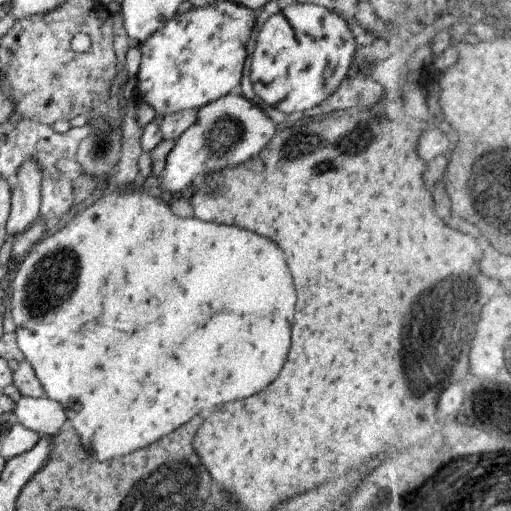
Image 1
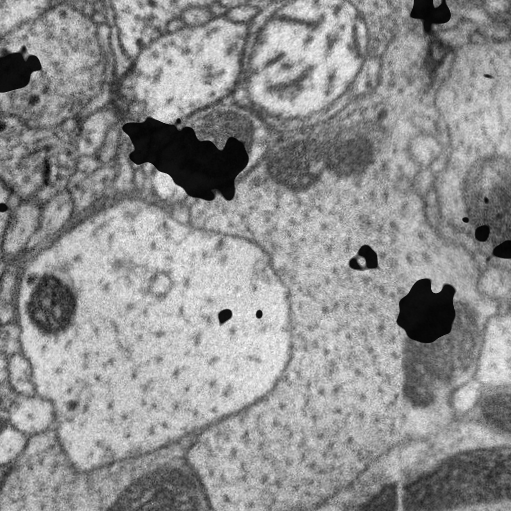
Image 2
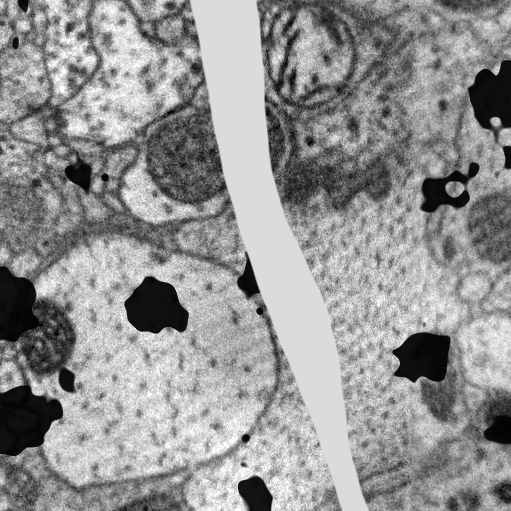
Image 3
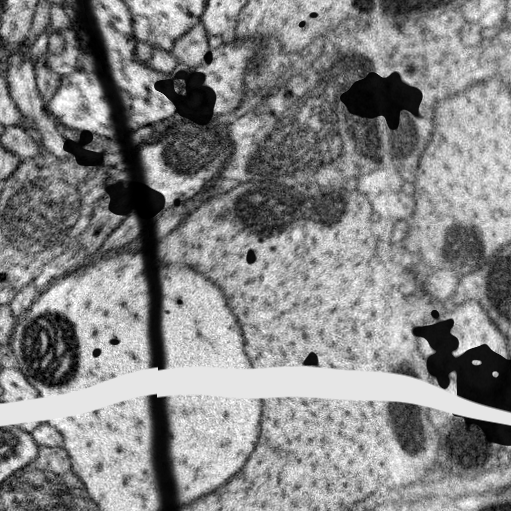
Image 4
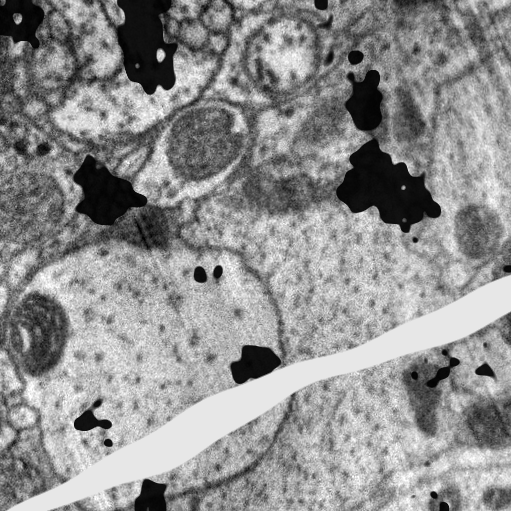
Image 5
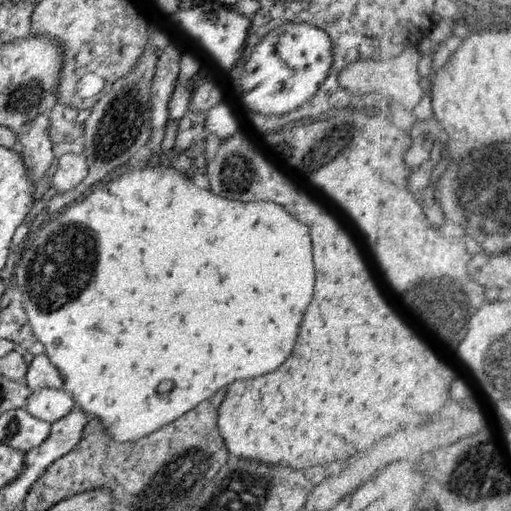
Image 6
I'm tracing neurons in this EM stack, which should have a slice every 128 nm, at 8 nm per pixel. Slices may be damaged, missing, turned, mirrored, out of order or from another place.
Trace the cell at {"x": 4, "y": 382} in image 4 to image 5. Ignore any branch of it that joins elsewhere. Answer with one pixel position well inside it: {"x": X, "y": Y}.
{"x": 5, "y": 380}

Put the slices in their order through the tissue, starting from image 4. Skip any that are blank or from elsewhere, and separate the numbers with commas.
4, 5, 3, 2, 1, 6

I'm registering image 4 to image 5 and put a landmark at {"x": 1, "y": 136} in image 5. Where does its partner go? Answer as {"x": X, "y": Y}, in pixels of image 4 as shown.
{"x": 21, "y": 134}

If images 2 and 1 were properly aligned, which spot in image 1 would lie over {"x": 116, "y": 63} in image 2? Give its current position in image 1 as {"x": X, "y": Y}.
{"x": 120, "y": 58}

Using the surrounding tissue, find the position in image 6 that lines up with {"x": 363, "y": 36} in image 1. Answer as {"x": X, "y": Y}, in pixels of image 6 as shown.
{"x": 355, "y": 42}

